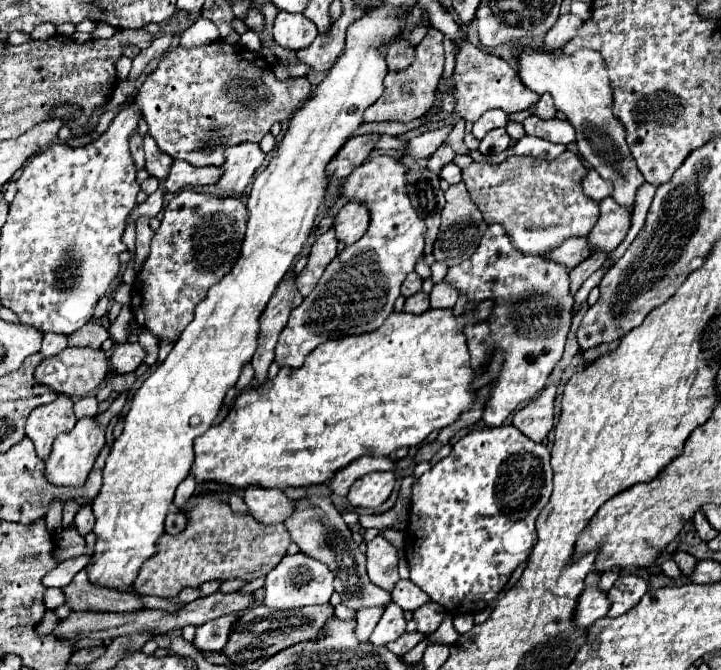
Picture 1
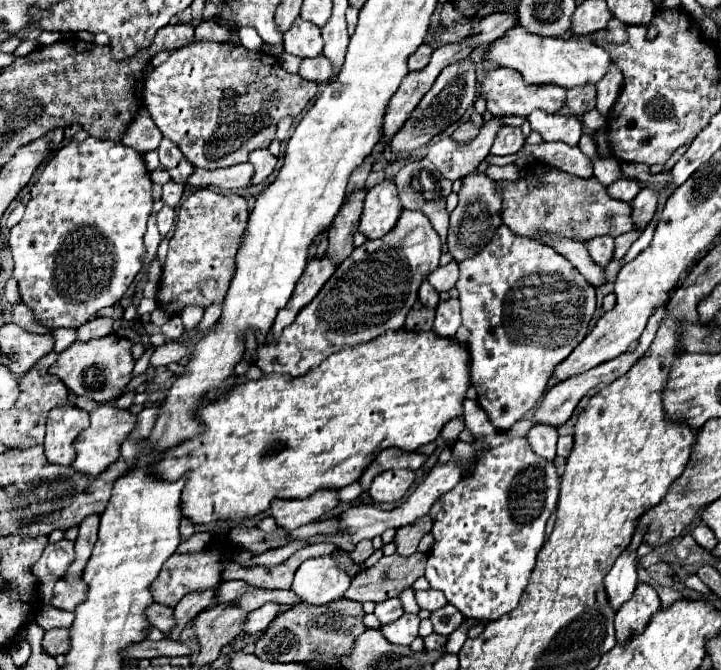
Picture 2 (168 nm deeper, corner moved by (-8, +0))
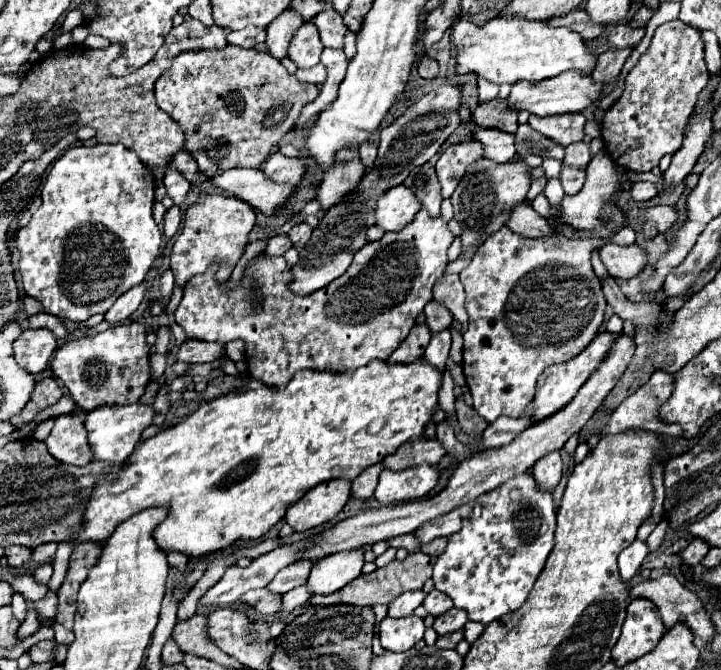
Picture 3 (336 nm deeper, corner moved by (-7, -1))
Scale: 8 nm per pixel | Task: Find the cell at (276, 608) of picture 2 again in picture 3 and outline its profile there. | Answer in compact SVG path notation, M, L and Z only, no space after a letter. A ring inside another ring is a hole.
M300 585L300 587L296 587L296 589L288 591L288 593L284 593L284 595L282 595L282 607L280 607L280 611L278 611L278 613L286 615L286 613L294 611L296 607L306 605L306 603L308 603L308 599L310 599L310 595L312 595L312 593L308 593L306 585Z

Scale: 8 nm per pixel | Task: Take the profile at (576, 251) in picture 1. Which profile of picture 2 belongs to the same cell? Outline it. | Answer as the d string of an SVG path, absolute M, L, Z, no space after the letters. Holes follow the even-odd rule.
M599 236L599 238L593 238L593 240L587 242L587 248L589 248L591 258L593 258L599 266L603 266L603 268L613 260L615 244L613 244L613 238L611 238L611 236Z

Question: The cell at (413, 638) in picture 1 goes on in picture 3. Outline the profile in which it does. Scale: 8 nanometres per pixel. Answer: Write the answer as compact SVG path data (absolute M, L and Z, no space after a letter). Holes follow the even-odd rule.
M456 631L456 633L450 633L450 635L438 637L436 647L438 647L438 649L454 649L462 637L464 637L464 633L462 633L462 631Z

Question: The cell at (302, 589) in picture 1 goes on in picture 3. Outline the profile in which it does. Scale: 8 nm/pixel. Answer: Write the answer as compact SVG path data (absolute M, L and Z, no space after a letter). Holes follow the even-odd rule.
M340 551L334 555L328 555L320 559L308 577L306 587L310 587L310 593L328 595L350 581L354 581L364 565L364 553L362 551Z

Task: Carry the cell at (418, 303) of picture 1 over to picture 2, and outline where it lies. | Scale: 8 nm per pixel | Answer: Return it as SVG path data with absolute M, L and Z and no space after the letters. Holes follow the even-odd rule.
M427 308L411 310L411 314L405 320L405 330L415 330L415 332L431 330L433 318L435 318L435 310L427 310Z

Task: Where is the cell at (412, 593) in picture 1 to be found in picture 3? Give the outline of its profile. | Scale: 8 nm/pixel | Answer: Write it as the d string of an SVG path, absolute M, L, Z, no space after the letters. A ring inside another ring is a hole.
M434 589L432 593L426 595L426 599L424 599L422 605L424 605L424 609L426 609L430 615L438 617L438 615L446 613L446 611L452 607L452 599L450 599L446 593Z

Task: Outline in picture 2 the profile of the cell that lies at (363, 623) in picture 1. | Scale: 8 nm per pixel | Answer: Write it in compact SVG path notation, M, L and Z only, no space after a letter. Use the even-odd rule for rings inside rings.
M391 598L391 600L379 602L379 604L375 606L375 616L379 618L379 622L381 622L383 626L395 622L401 614L403 614L403 604L401 604L399 598Z

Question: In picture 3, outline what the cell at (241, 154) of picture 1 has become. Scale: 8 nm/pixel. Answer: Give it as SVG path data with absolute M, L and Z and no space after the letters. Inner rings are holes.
M272 153L262 167L262 173L268 179L274 179L274 183L300 183L300 177L304 173L304 161L302 159L288 159L280 153Z

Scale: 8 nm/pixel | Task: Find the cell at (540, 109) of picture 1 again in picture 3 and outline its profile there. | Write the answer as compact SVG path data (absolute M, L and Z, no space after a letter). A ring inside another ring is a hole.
M608 49L606 53L600 55L596 71L594 71L594 83L602 83L604 91L610 89L612 81L618 77L624 61L628 59L628 55L632 53L632 49Z

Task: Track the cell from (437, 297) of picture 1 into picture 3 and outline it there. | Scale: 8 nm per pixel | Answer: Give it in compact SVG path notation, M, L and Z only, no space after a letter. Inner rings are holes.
M440 331L440 333L434 333L428 347L426 347L426 353L424 353L424 359L432 365L436 365L438 369L444 369L444 361L450 353L450 331Z

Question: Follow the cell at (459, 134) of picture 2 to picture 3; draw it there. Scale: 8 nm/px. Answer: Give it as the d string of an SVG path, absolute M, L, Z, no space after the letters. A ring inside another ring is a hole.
M490 101L488 105L478 105L472 113L472 123L476 127L490 127L500 129L506 133L516 133L518 129L518 115L508 109L504 101Z

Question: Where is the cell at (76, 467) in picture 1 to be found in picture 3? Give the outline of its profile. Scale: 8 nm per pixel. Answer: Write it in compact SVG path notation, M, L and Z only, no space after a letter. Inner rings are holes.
M122 405L122 407L96 407L94 411L88 411L86 415L86 431L88 431L88 443L92 449L94 461L104 463L124 463L136 443L140 441L142 429L152 425L154 409L150 405Z

